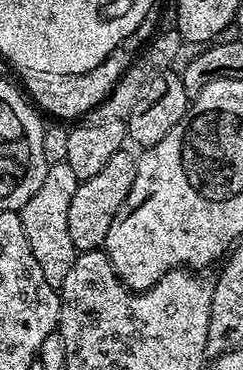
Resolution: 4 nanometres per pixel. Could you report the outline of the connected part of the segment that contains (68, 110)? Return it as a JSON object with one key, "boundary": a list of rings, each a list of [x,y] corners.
{"boundary":[[[120,47],[112,50],[112,54],[108,54],[108,58],[104,58],[104,62],[94,64],[92,70],[88,70],[84,74],[72,74],[71,72],[56,74],[44,70],[28,70],[22,72],[20,78],[26,83],[25,91],[28,93],[29,99],[47,117],[49,117],[48,115],[54,116],[50,118],[58,122],[78,122],[85,118],[93,108],[101,106],[108,98],[108,94],[112,94],[112,90],[116,90],[116,82],[120,82],[120,78],[124,78],[131,63],[131,53]]]}

